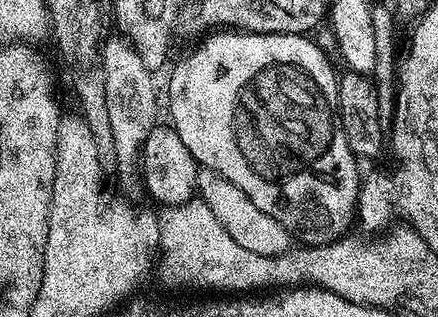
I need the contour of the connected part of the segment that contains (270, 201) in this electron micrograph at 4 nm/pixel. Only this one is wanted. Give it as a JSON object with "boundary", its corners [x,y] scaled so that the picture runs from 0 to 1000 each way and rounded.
{"boundary":[[[507,88],[495,101],[479,101],[470,123],[445,151],[436,170],[425,170],[397,208],[388,233],[388,372],[393,404],[420,442],[420,467],[443,495],[454,527],[486,536],[491,549],[511,555],[548,606],[564,612],[612,681],[621,681],[651,726],[683,767],[701,776],[751,776],[769,763],[799,713],[799,685],[813,675],[813,653],[822,634],[822,558],[817,562],[820,502],[795,467],[795,442],[781,413],[774,350],[767,344],[772,319],[774,249],[753,211],[744,170],[717,132],[705,132],[705,117],[687,107],[575,107],[546,101],[532,88]]]}

